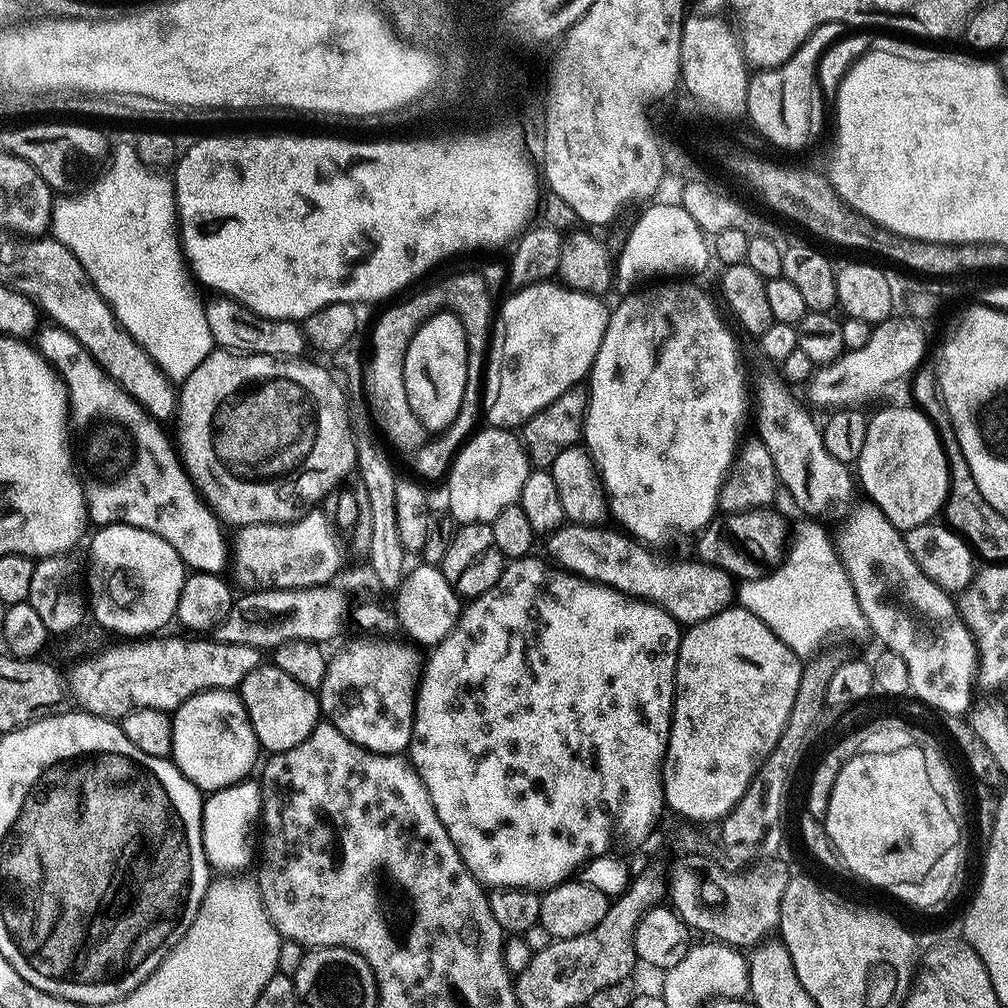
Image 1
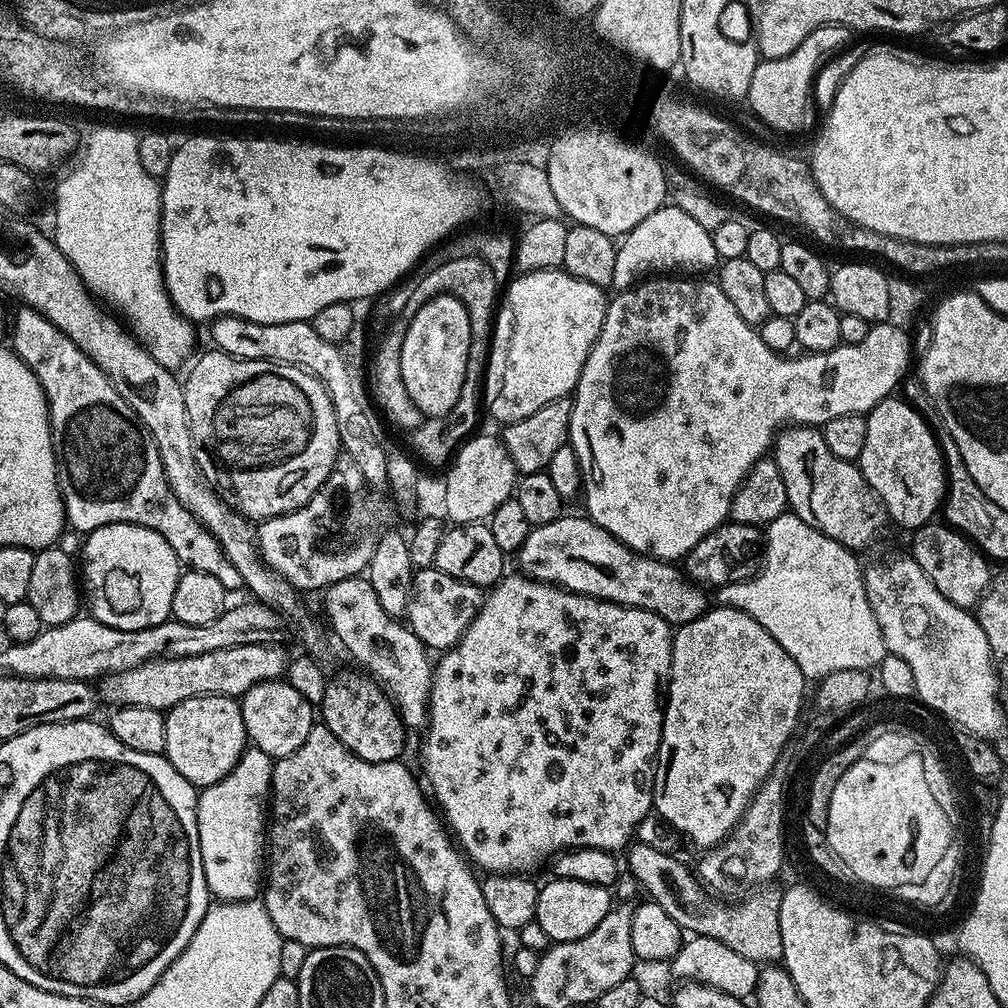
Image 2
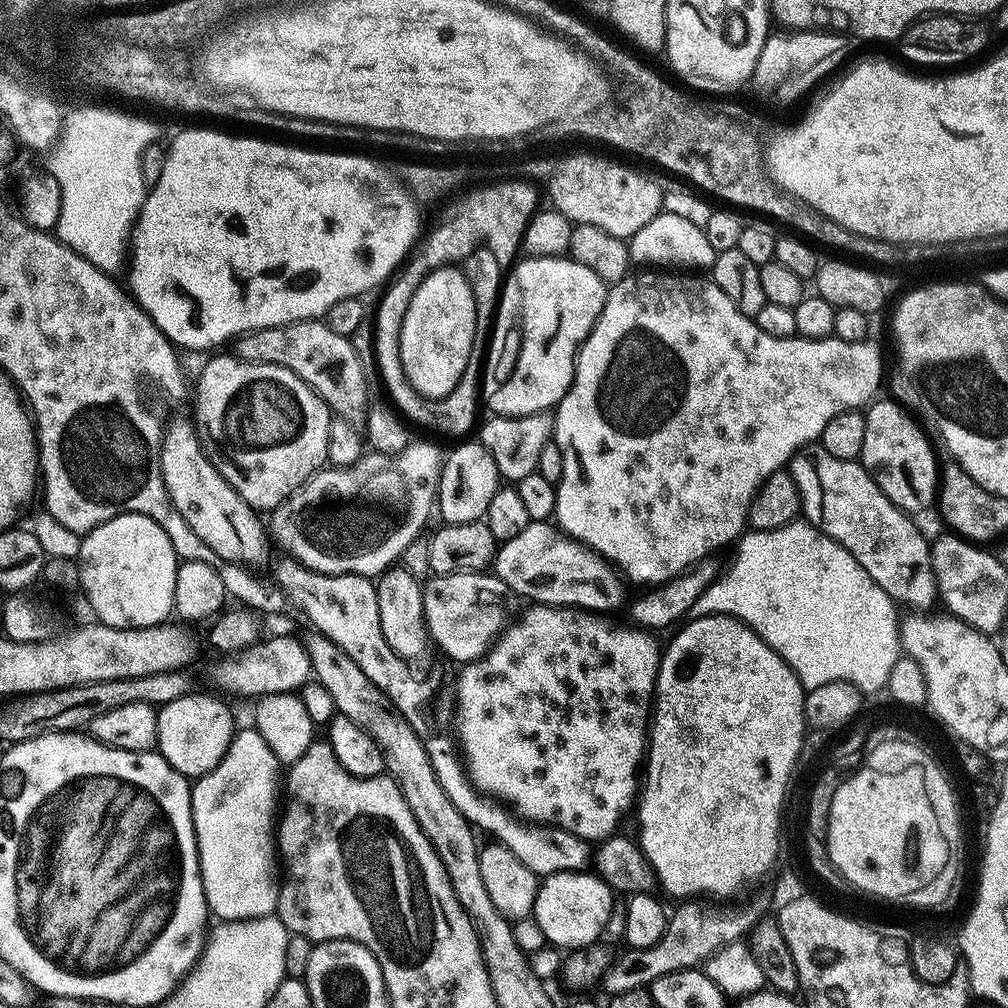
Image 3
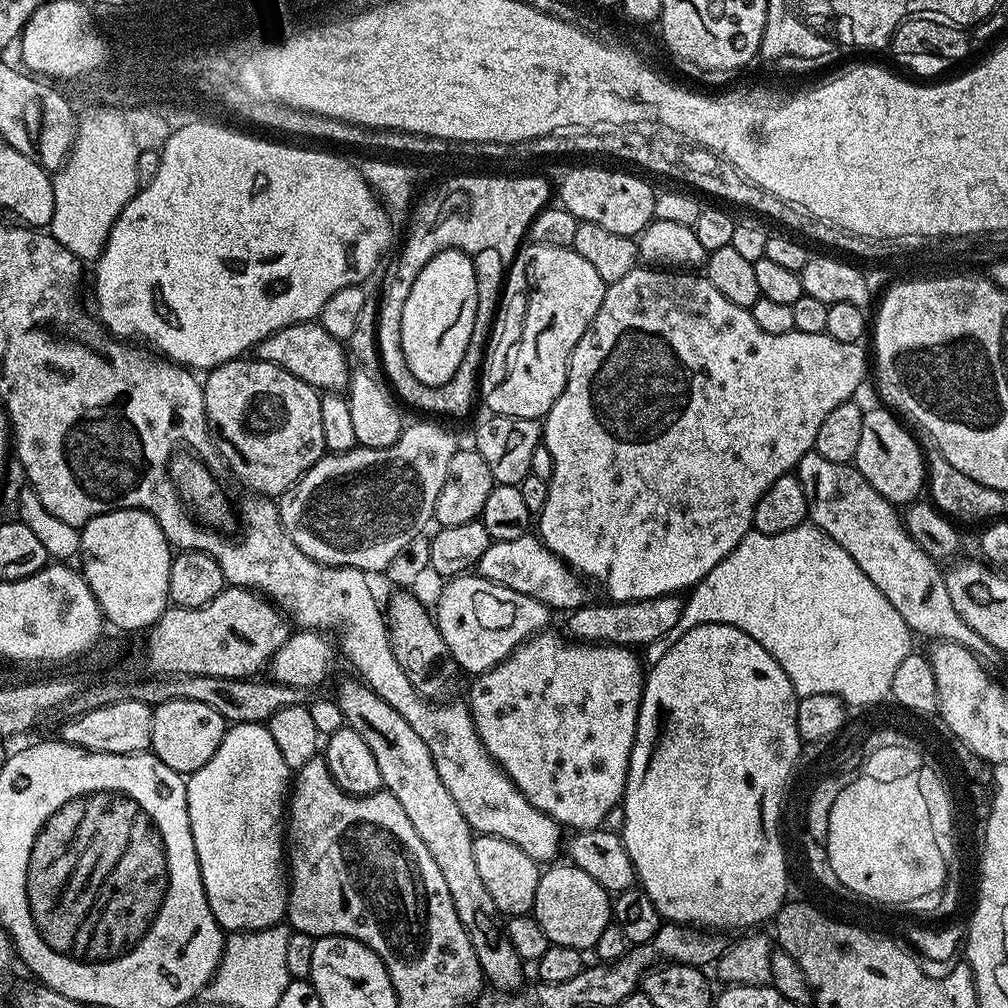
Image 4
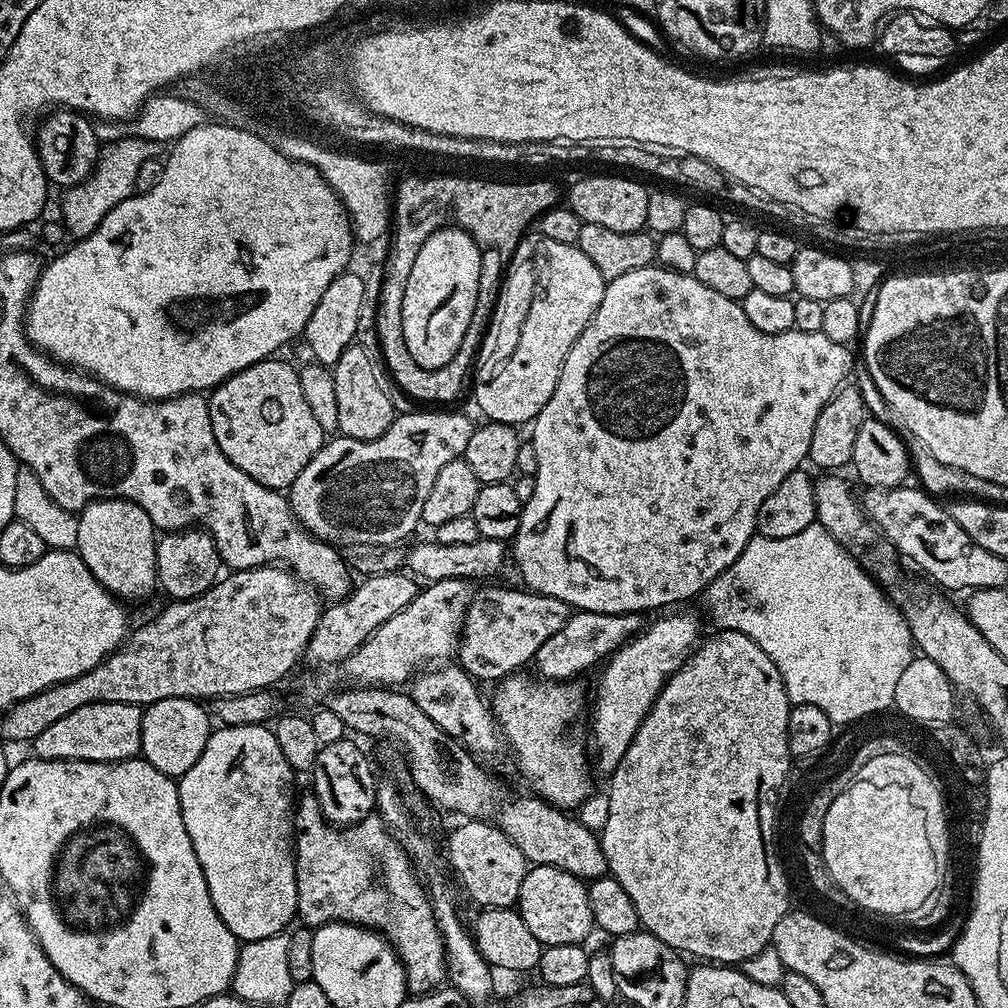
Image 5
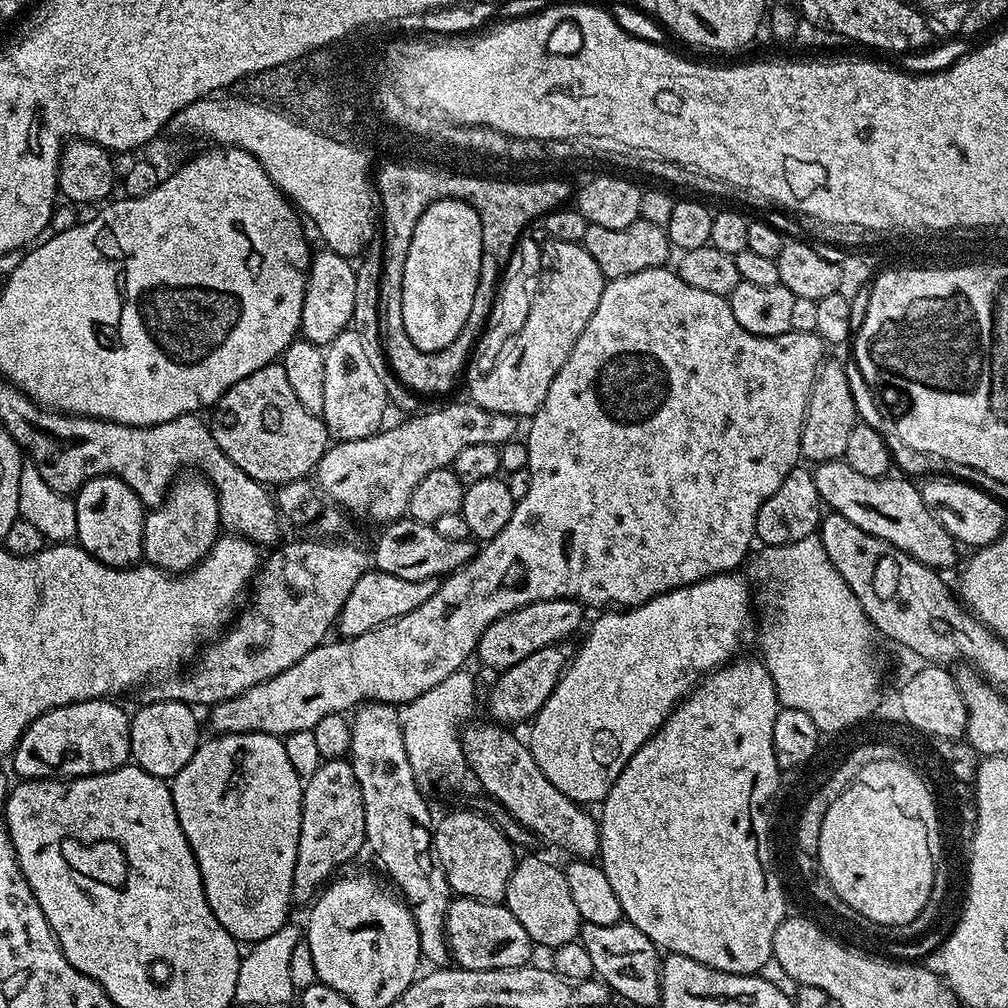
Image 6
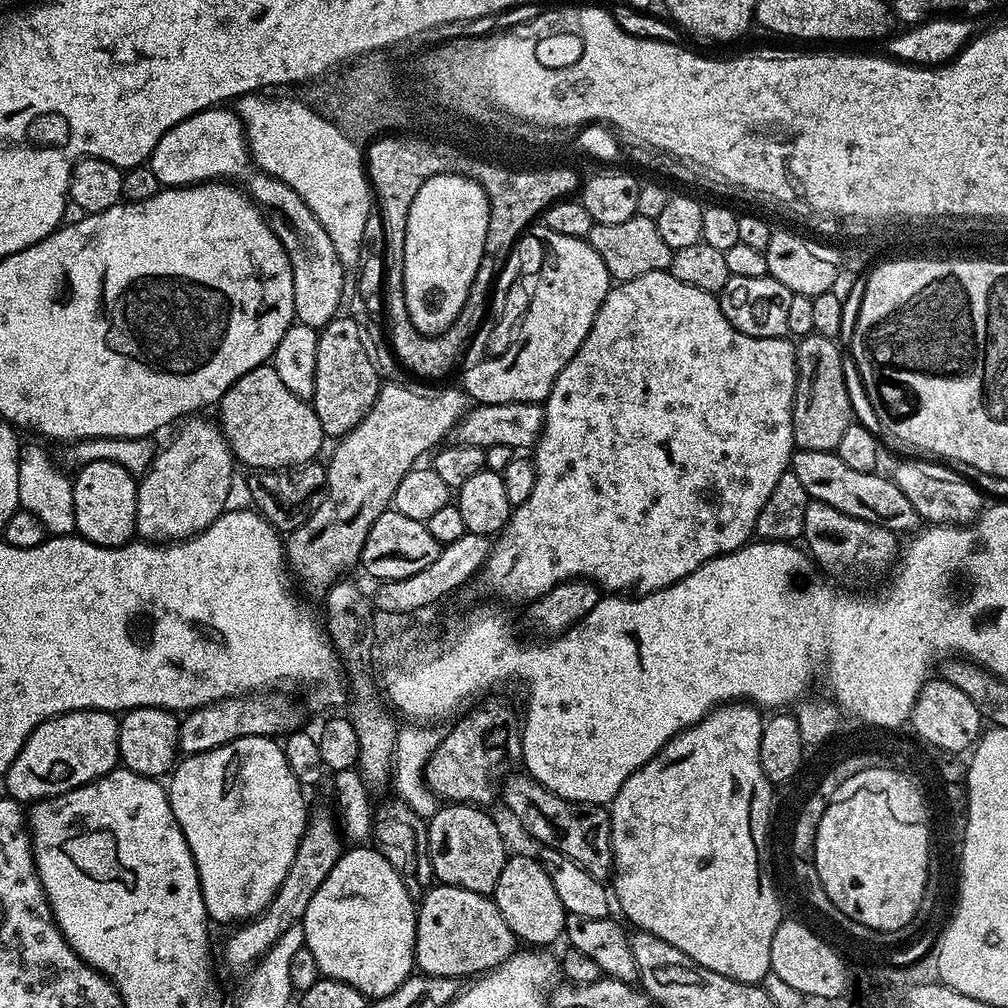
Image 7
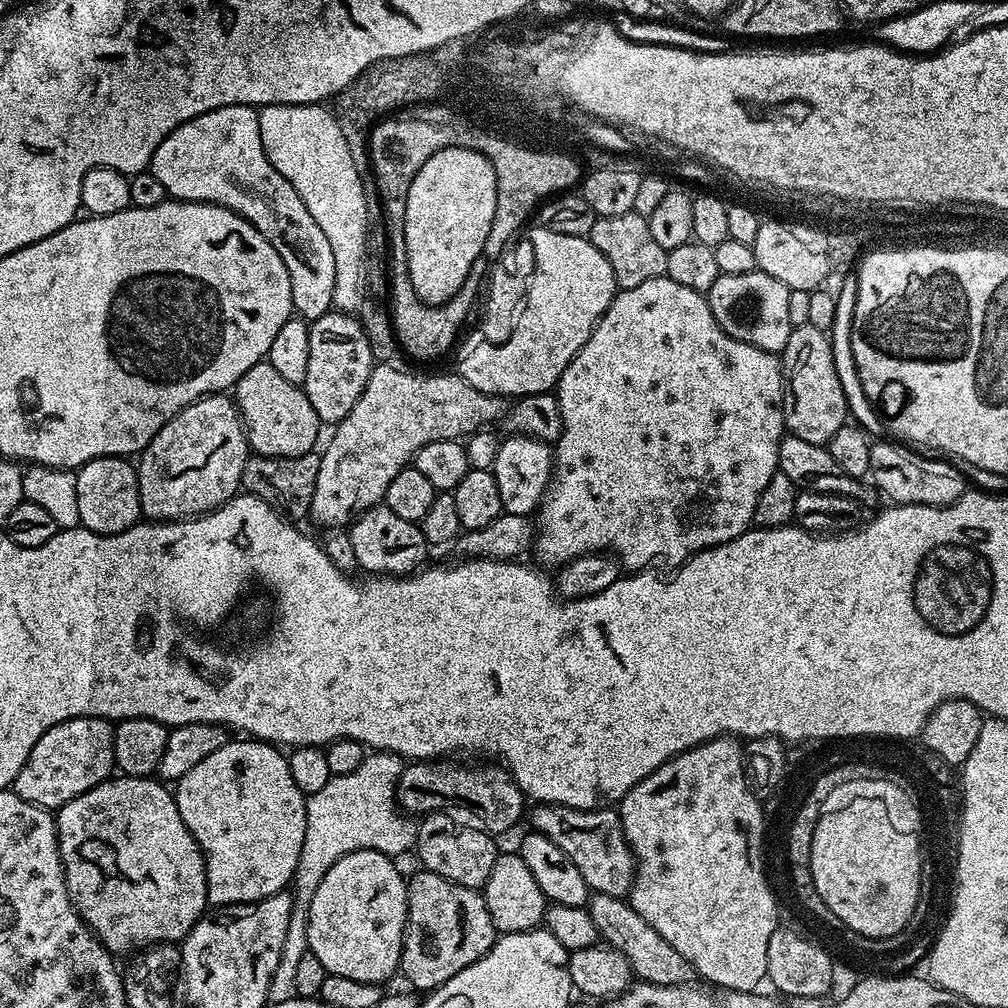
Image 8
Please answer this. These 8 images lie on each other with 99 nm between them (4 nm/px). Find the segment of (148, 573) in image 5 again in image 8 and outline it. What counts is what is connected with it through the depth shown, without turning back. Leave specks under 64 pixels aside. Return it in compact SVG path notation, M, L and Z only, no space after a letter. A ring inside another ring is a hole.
M115 454L99 456L83 464L76 472L78 518L83 527L103 536L109 536L124 532L137 524L142 513L136 469L137 465L131 459Z

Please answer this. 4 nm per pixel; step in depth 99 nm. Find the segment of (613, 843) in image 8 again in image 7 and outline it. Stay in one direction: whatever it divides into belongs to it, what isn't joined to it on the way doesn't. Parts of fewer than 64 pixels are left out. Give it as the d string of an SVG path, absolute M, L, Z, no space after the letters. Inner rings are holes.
M509 775L502 784L502 800L508 812L537 840L537 845L558 850L566 858L578 862L586 874L607 881L613 875L612 827L608 808L598 804L575 804L562 798L530 775Z

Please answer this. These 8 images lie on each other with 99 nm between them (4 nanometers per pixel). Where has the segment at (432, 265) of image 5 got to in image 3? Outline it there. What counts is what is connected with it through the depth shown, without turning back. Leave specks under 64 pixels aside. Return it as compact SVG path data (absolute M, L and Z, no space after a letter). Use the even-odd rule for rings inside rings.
M456 266L434 270L418 286L414 298L410 298L410 302L406 305L402 330L398 334L402 370L410 386L419 396L425 396L428 400L440 400L446 394L450 394L450 390L458 386L458 378L462 378L466 362L470 362L470 350L474 346L475 337L476 299L468 285L467 275Z

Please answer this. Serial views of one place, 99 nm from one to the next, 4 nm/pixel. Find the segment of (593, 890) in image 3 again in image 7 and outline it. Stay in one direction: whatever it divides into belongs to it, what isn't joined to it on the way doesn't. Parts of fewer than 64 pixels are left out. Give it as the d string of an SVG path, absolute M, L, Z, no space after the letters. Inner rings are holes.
M509 855L508 861L502 866L502 874L498 877L498 886L494 899L502 918L506 918L506 926L516 935L517 941L528 946L552 946L556 939L564 936L566 913L550 876L535 855Z

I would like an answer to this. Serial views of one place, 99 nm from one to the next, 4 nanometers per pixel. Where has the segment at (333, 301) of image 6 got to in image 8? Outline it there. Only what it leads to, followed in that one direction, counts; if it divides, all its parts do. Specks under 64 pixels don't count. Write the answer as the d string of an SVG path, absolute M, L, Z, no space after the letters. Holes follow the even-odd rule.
M231 104L218 110L210 110L198 118L188 120L178 126L154 150L150 171L162 186L166 186L169 197L174 200L189 200L199 204L221 204L231 212L236 212L250 222L278 250L282 262L286 262L286 270L290 274L290 298L297 317L309 322L322 318L333 311L334 305L334 250L330 246L330 238L322 234L322 226L314 222L310 210L306 210L306 202L298 198L298 190L274 170L270 158L266 158L266 150L262 146L260 133L260 114L253 105Z

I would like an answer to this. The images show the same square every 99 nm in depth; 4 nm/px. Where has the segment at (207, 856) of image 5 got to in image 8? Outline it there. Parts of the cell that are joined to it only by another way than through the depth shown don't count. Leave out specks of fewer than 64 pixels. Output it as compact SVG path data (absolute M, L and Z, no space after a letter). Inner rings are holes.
M255 738L239 739L229 739L228 743L222 745L218 750L214 750L214 754L202 758L202 762L198 762L198 766L194 766L194 770L187 772L183 778L175 781L174 784L178 814L182 814L182 822L186 822L190 834L198 842L198 846L204 855L204 869L206 870L206 882L208 883L208 903L212 906L254 904L257 900L264 900L267 896L272 896L276 892L285 891L293 883L298 858L302 854L302 842L306 838L306 797L302 790L298 790L298 782L294 782L294 774L290 774L287 755L275 744Z

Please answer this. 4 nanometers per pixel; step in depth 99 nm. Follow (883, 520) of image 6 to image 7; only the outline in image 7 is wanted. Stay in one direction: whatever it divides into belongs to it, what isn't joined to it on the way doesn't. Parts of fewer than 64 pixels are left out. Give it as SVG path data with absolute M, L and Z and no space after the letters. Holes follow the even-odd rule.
M805 448L793 451L790 470L794 478L802 482L802 490L806 490L808 497L826 502L834 506L834 510L842 510L842 514L850 514L850 518L862 518L866 522L886 526L891 532L897 534L908 531L911 533L921 523L920 515L916 513L914 506L910 506L906 494L898 490L895 480L887 475L880 476L879 471L854 470L846 466L835 452L806 450Z

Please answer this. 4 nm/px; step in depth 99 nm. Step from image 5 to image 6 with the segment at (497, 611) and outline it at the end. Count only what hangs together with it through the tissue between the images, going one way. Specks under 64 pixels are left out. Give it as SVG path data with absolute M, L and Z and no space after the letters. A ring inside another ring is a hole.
M543 600L522 606L518 610L498 617L482 634L476 644L475 655L488 668L503 670L530 658L534 650L542 650L551 644L567 641L580 628L584 620L585 605L579 600Z

